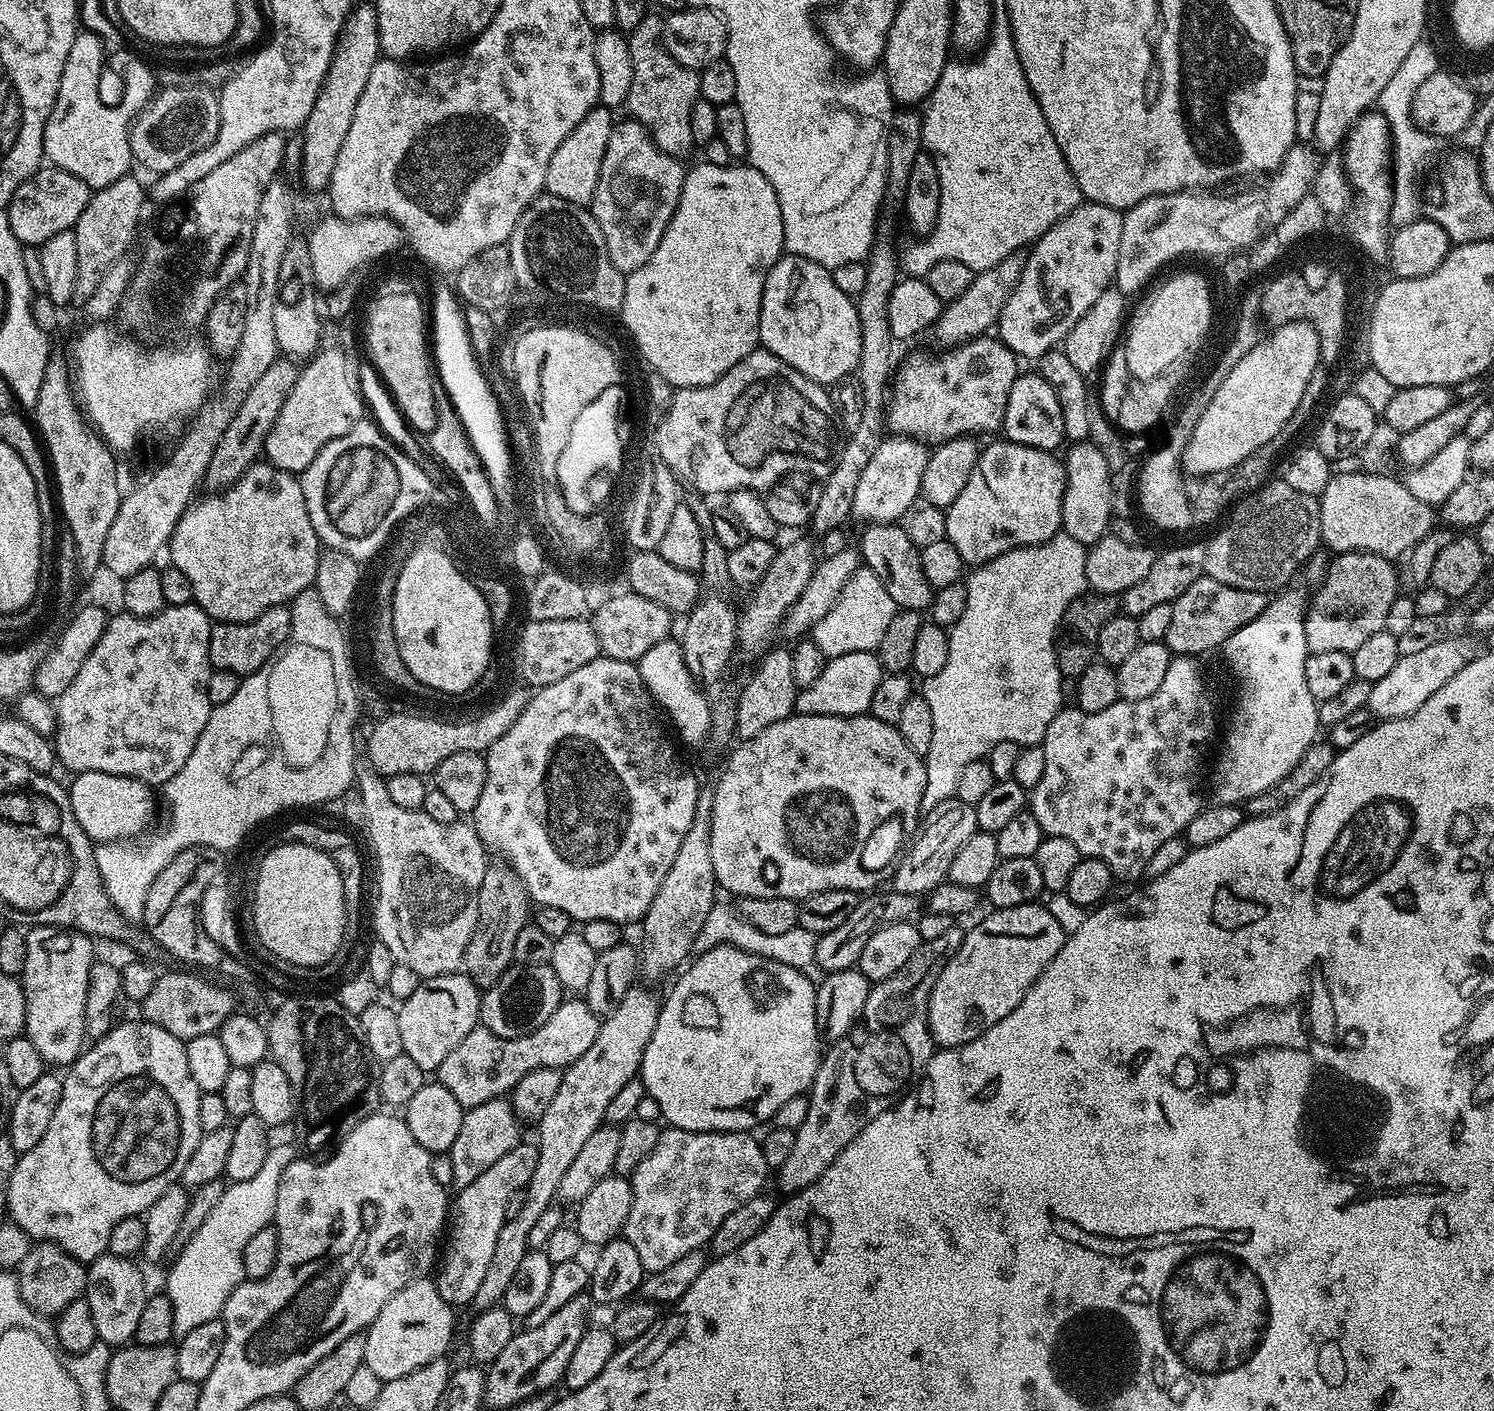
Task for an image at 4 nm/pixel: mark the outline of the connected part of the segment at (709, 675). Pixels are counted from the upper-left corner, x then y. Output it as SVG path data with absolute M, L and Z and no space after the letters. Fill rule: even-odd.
M708 532L708 536L703 538L702 566L698 569L701 583L705 585L704 595L687 615L687 622L680 634L686 668L697 683L706 686L714 683L725 672L734 650L738 648L738 614L727 592L728 588L733 587L730 570L727 569L728 557L728 551L715 537L714 532Z

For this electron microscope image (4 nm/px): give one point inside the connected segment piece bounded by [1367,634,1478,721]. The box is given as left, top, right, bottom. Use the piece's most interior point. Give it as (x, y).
(1415, 677)

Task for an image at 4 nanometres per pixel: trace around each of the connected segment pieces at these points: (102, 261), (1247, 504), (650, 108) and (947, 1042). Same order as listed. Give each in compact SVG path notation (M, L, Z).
M129 174L110 182L110 186L95 189L89 195L86 202L86 210L82 210L82 218L78 218L75 226L76 237L78 238L78 279L74 281L74 301L77 305L84 305L86 298L94 294L94 289L100 284L101 279L106 275L106 270L114 266L114 262L125 259L136 240L136 231L140 228L140 215L144 212L144 196L146 200L146 188L139 184Z
M1283 478L1273 479L1271 482L1264 483L1259 489L1245 495L1231 509L1230 515L1232 517L1228 520L1228 525L1213 538L1212 541L1207 541L1204 553L1206 554L1206 562L1204 563L1204 570L1207 576L1214 578L1214 582L1222 582L1226 586L1238 586L1238 590L1258 590L1259 592L1266 592L1269 594L1279 593L1281 590L1289 587L1293 583L1292 580L1296 576L1296 571L1303 569L1308 561L1313 556L1317 555L1318 549L1321 547L1322 541L1320 539L1320 502L1319 499L1310 494L1302 494L1299 490L1294 490L1290 486L1286 486Z
M649 14L644 16L642 22L638 22L638 26L634 26L634 30L627 33L626 36L629 44L630 58L633 59L633 81L630 84L630 90L626 101L626 109L628 108L627 115L631 117L631 119L638 121L638 123L643 126L650 135L652 135L652 141L654 141L662 151L677 158L684 158L684 155L690 150L693 151L694 148L692 135L690 134L690 110L694 110L694 102L700 99L700 77L697 69L682 66L671 54L668 53L667 50L664 49L664 22L659 15L656 15L657 17L655 15L656 14Z
M1042 905L997 908L981 924L965 931L962 946L948 959L930 994L928 1025L940 1048L962 1046L990 1030L994 1022L1002 1022L1062 950L1066 931L1059 918Z

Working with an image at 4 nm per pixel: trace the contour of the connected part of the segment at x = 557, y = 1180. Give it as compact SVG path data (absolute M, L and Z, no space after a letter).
M633 986L618 1002L616 1009L603 1017L598 1038L578 1058L578 1062L563 1069L562 1086L558 1086L558 1094L554 1094L550 1106L546 1106L546 1114L542 1114L538 1121L540 1140L538 1139L538 1166L534 1166L534 1174L530 1174L530 1182L524 1189L524 1201L518 1214L507 1217L498 1230L498 1243L494 1246L494 1254L490 1258L490 1267L481 1284L478 1294L474 1294L471 1307L476 1312L487 1308L497 1307L506 1294L506 1286L514 1278L522 1258L530 1251L528 1239L530 1229L538 1223L538 1218L546 1214L546 1210L553 1207L557 1199L556 1191L562 1182L566 1170L570 1170L574 1158L582 1151L582 1146L604 1124L606 1105L618 1095L618 1090L626 1086L626 1082L637 1079L640 1063L646 1054L646 1046L654 1034L654 1026L658 1022L661 997L655 996L648 988Z

